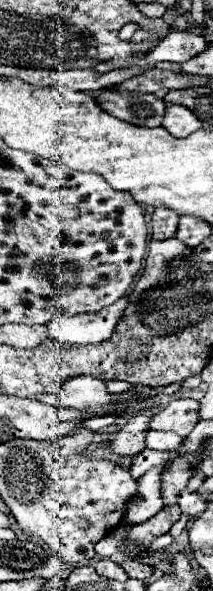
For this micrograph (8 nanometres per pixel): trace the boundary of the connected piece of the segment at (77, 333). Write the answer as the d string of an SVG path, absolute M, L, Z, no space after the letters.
M126 298L102 308L96 314L78 314L66 316L56 314L46 326L46 334L50 340L64 344L98 344L112 336L114 326L118 324L122 312L126 308Z

